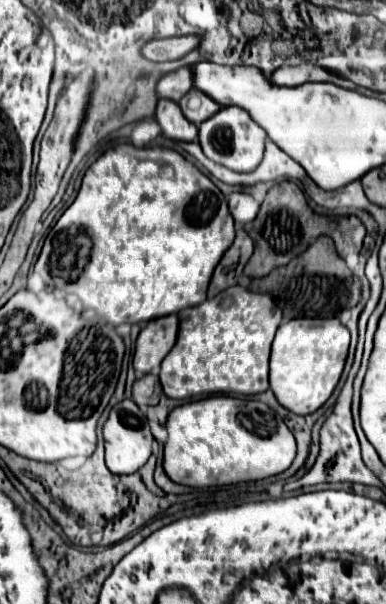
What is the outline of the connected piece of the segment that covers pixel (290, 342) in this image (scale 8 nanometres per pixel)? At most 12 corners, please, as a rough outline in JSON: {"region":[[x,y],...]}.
{"region":[[339,318],[278,327],[269,385],[296,415],[332,395],[350,333]]}

